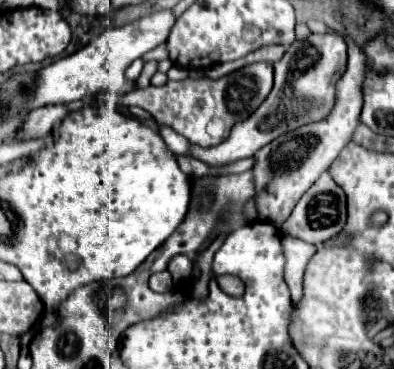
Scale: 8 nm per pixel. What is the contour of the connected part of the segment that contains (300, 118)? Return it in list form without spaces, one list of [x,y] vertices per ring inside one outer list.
[[[312,33],[306,39],[296,39],[284,57],[274,63],[274,89],[266,101],[248,119],[236,123],[226,141],[210,149],[191,144],[188,155],[210,165],[228,165],[252,157],[258,149],[296,127],[324,119],[336,99],[336,81],[346,71],[346,59],[346,41],[338,33]]]

